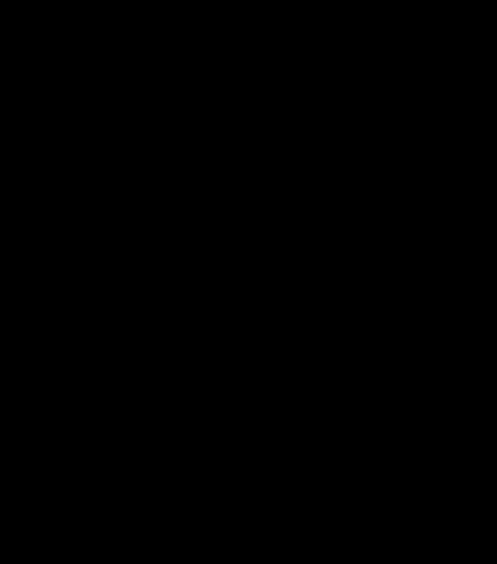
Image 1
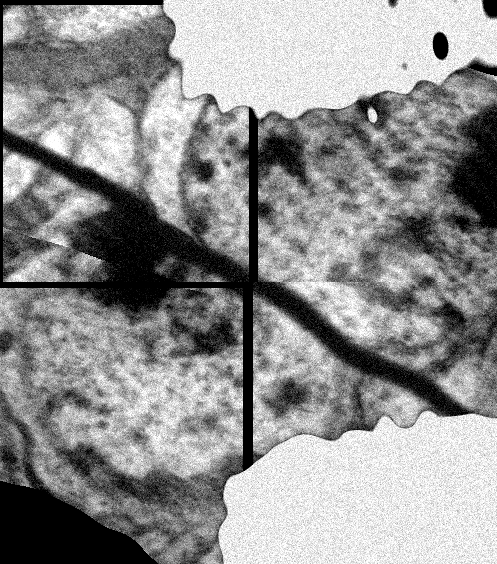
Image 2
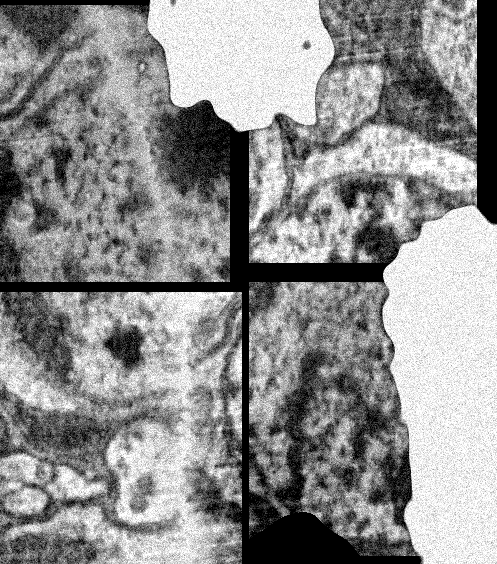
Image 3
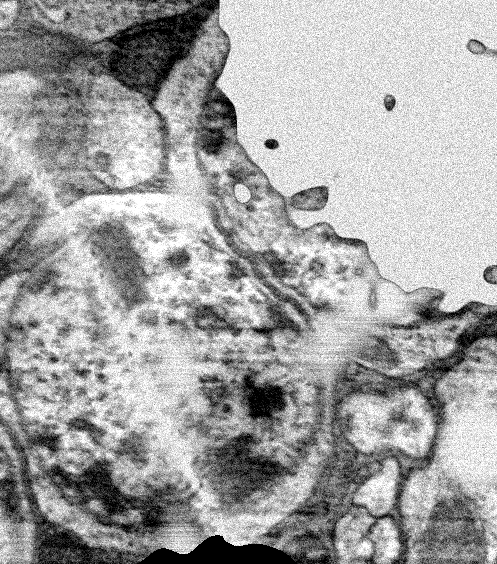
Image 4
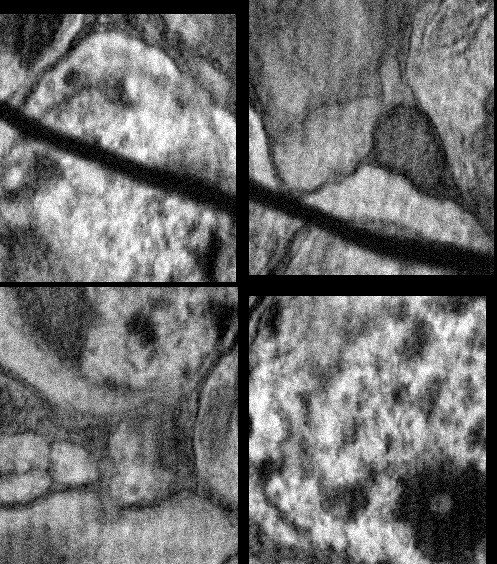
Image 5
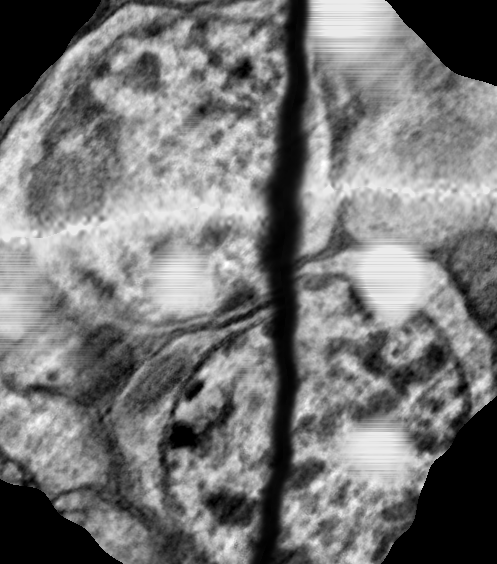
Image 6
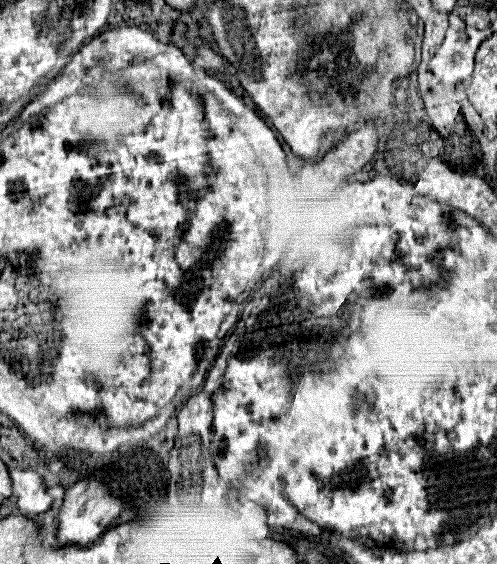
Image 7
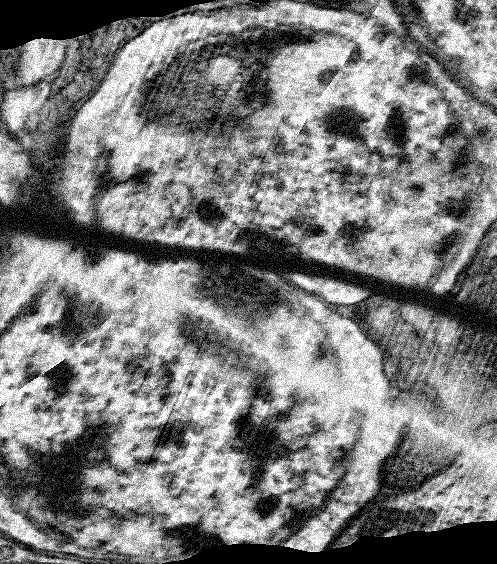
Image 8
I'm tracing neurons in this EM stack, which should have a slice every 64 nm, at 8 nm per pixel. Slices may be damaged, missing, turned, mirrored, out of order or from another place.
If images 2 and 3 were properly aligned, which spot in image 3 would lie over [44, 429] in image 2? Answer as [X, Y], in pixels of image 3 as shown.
[24, 126]

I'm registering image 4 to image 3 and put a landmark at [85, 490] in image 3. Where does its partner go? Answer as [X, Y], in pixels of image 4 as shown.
[389, 473]

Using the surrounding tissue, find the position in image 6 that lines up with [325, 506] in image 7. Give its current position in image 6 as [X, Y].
[192, 517]

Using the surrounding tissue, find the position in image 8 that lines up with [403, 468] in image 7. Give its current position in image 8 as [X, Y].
[68, 420]

